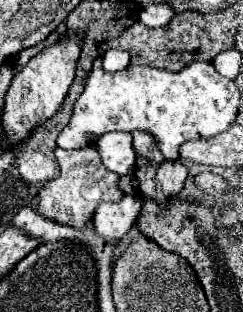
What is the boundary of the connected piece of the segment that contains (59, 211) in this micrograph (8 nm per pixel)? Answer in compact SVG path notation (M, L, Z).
M90 144L88 148L78 150L62 150L56 148L56 160L60 164L58 178L46 182L38 192L38 210L46 218L58 220L62 224L70 224L76 230L82 230L88 220L92 220L92 214L100 202L106 200L120 200L124 194L118 188L120 176L104 168L100 154L96 152L96 146Z

